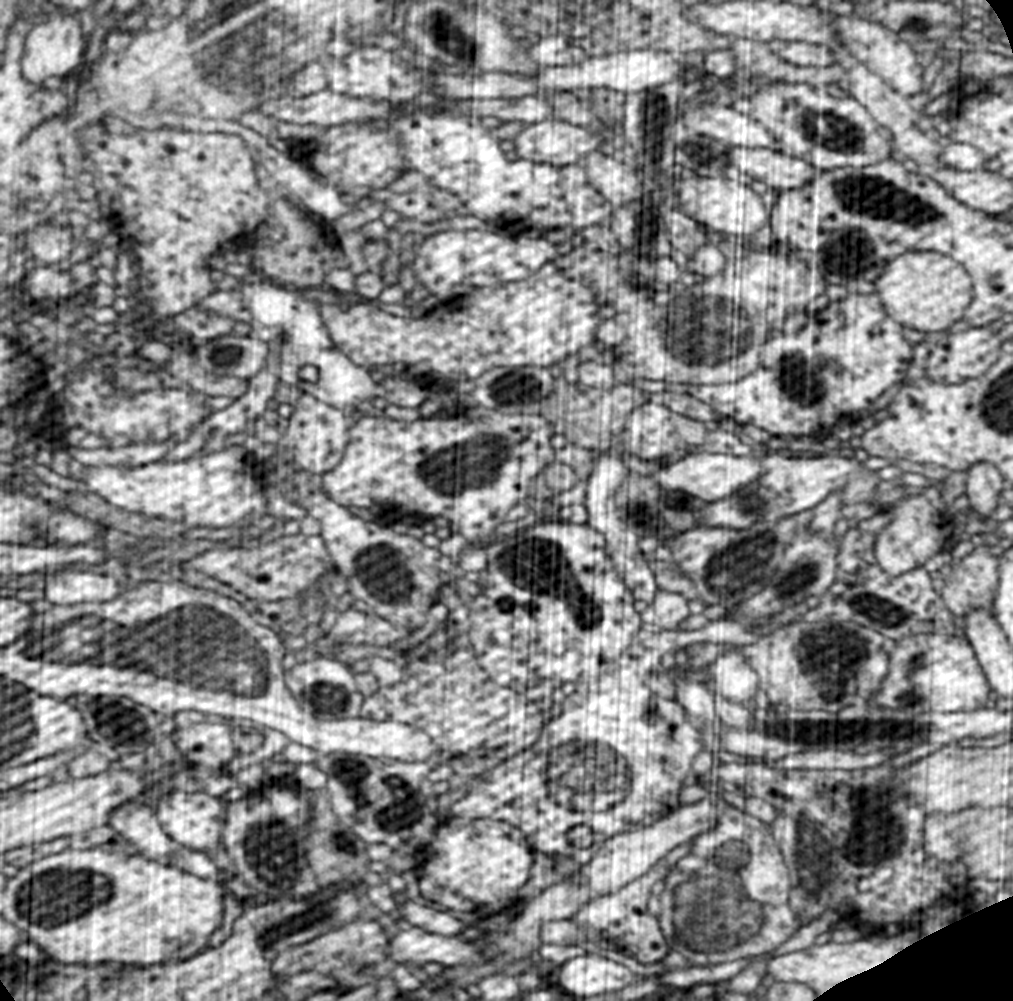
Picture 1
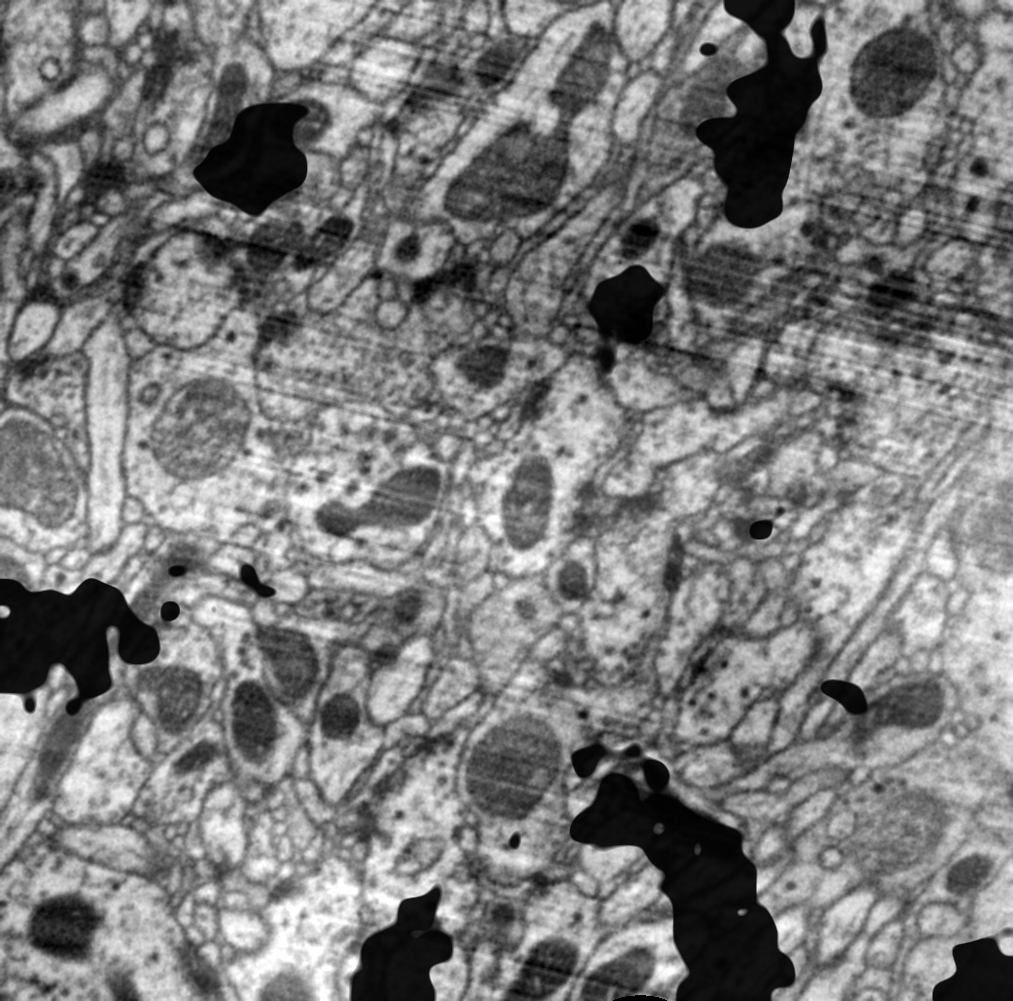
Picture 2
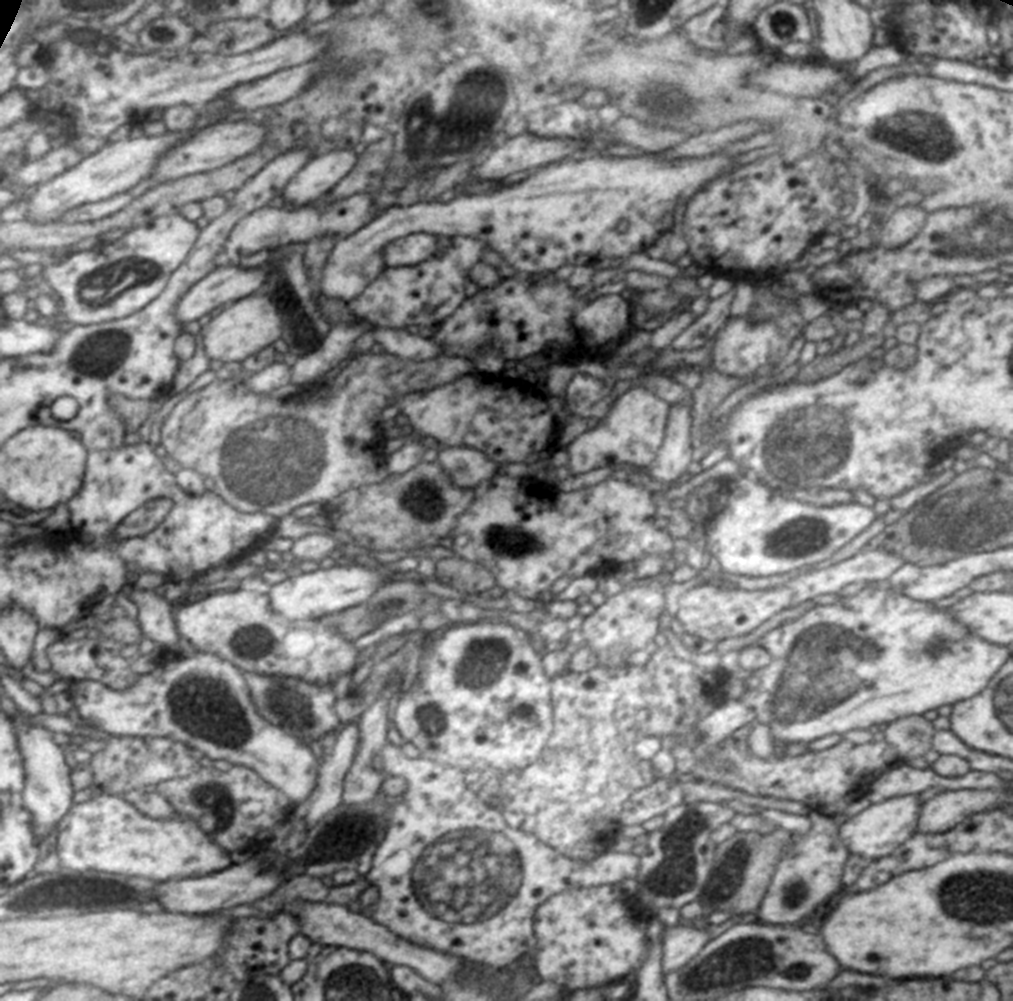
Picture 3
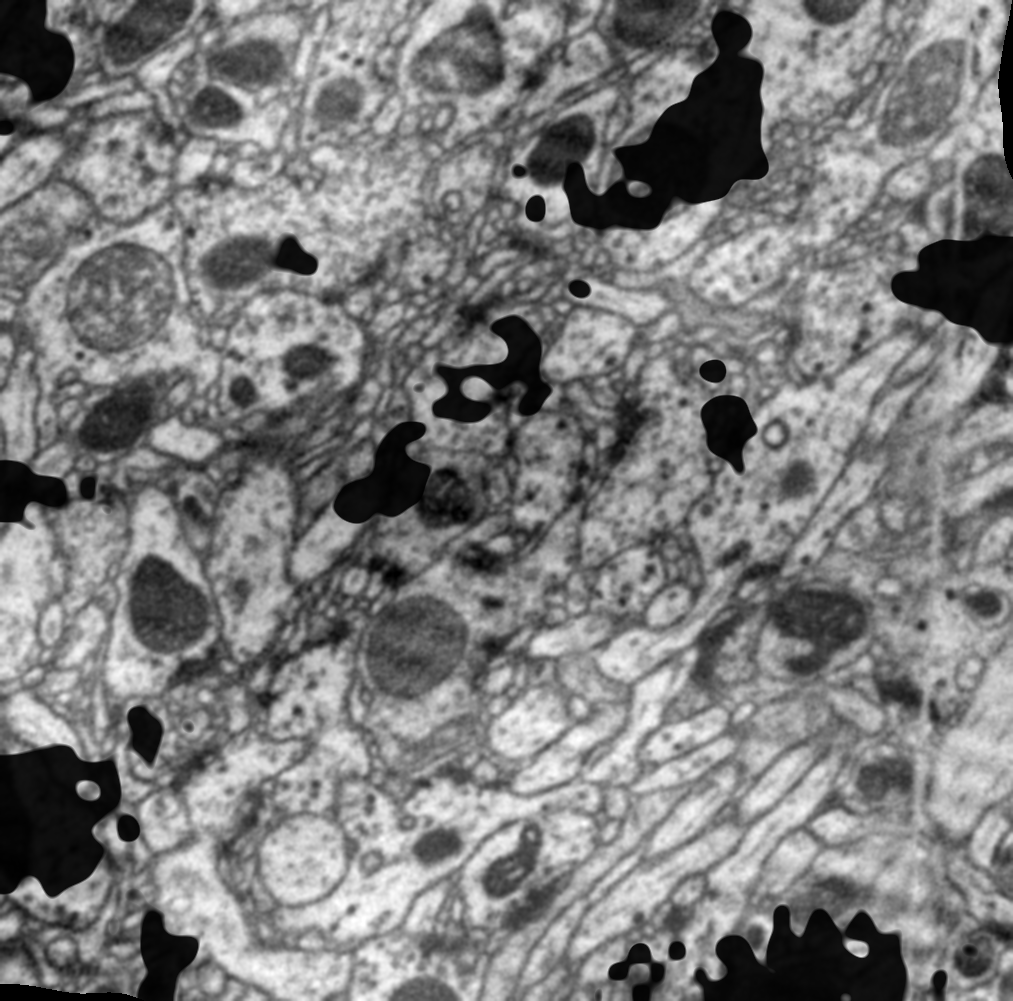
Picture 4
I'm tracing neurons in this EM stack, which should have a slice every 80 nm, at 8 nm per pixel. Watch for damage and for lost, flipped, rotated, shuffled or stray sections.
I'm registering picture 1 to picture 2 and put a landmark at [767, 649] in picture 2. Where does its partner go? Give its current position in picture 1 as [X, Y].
[468, 181]

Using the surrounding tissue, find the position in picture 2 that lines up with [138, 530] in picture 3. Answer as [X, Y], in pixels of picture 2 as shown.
[399, 861]

